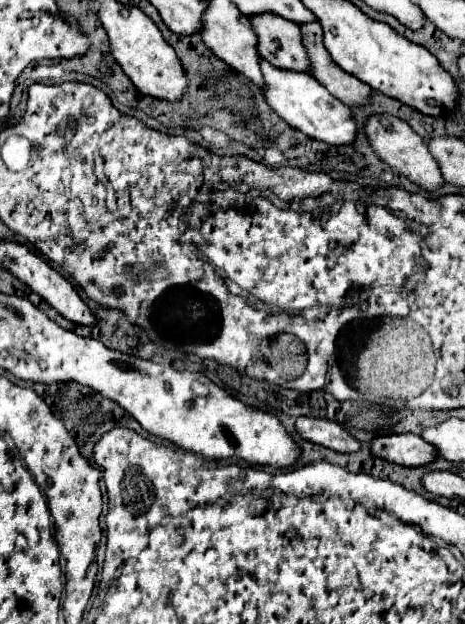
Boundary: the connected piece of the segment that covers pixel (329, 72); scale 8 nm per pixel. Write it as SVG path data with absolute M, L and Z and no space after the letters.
M317 21L313 23L299 23L303 47L307 51L307 57L311 61L311 75L327 87L327 91L337 97L345 105L363 105L367 97L371 95L371 87L359 81L355 75L343 71L333 63L329 51L325 51L323 39L321 39L321 27Z

